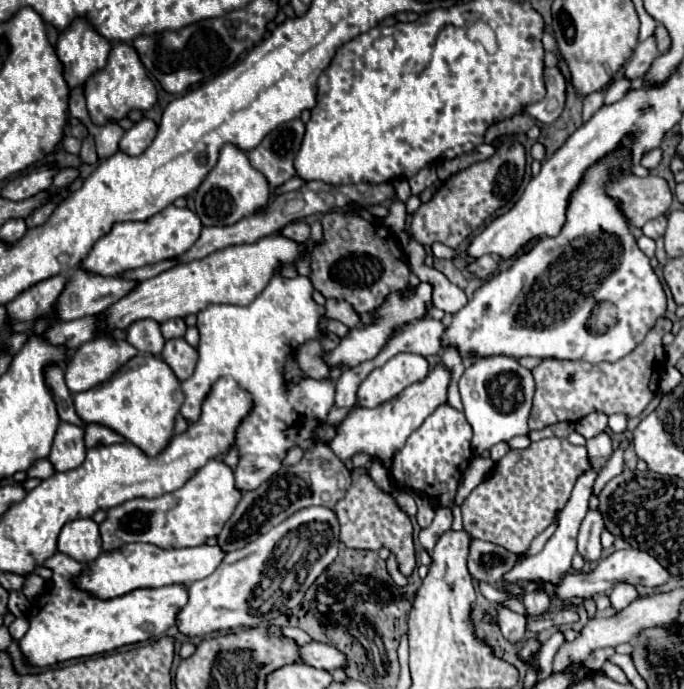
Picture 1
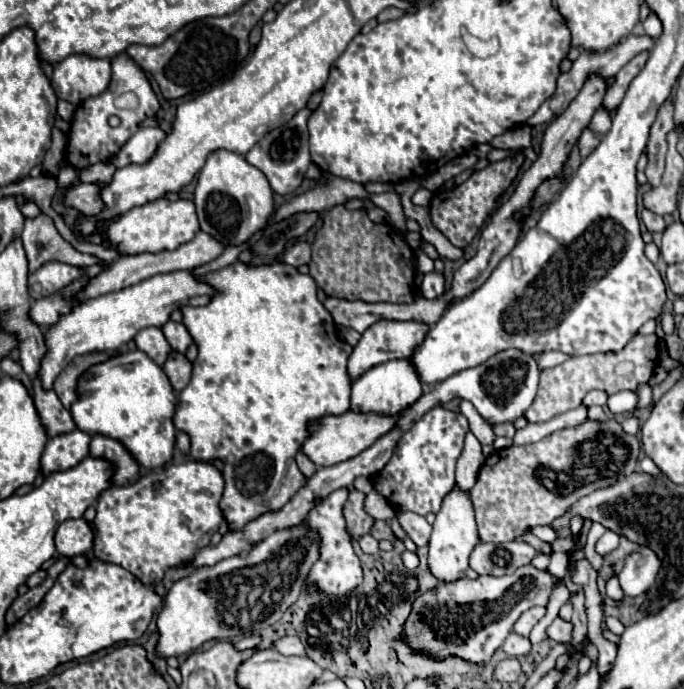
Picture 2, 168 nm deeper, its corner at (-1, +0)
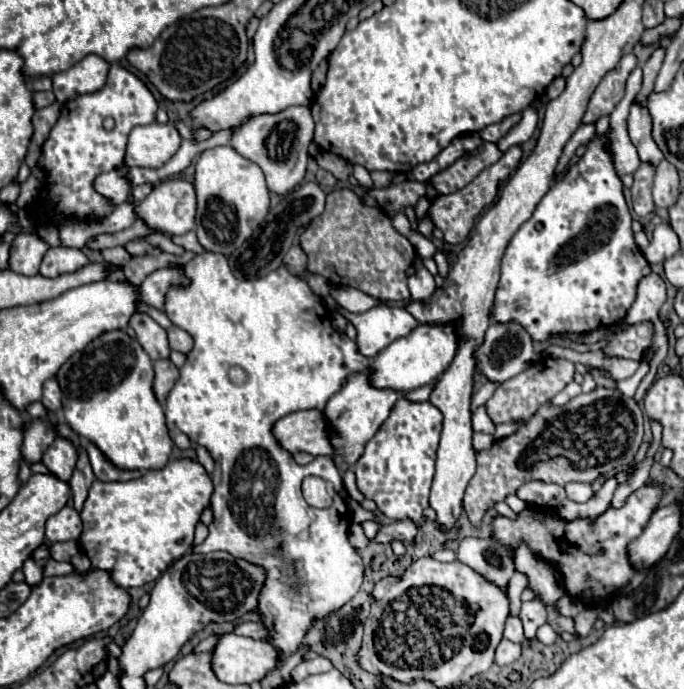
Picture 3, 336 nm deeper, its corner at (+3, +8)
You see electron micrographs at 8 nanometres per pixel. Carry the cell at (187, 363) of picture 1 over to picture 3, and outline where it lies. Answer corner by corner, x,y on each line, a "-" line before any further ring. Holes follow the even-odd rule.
160,359
154,363
154,383
152,383
152,389
154,389
154,395
156,399
164,405
166,403
166,397
170,393
170,389
174,387
178,379
178,369
172,365
170,359

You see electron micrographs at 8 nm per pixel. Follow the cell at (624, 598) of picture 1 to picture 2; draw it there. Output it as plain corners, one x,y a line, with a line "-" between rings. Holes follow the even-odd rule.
640,549
626,557
624,569
618,575
620,587
626,597
638,597
650,589
656,581
656,573
660,569
658,557
650,549

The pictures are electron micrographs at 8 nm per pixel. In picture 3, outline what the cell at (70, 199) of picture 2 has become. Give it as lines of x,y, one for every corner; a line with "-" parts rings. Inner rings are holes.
118,167
114,171
108,171
108,173
102,173
96,177
94,181
94,187
98,193
102,193
104,197
108,197
114,205
120,205
128,199
130,191
132,191
132,185
128,181
128,167

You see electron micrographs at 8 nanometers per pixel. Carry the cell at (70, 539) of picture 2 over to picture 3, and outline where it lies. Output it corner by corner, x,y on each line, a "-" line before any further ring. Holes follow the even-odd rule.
66,505
46,521
46,539
50,543
70,541
70,539
76,541
80,533
82,533
82,521
74,507

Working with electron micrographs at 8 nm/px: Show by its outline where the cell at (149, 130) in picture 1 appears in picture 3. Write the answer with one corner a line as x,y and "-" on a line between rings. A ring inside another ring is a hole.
142,125
134,127
128,139
128,167
162,167
180,147
182,137
172,125

